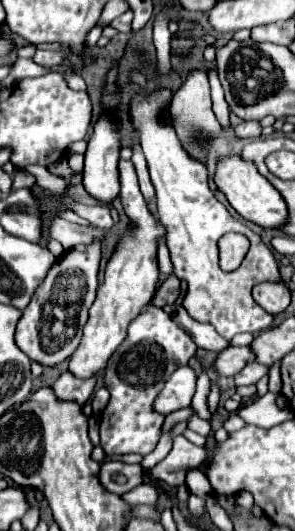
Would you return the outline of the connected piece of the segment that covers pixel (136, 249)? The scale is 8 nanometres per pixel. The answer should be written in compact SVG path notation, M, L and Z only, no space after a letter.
M119 160L119 182L121 182L121 202L125 214L133 220L133 230L121 238L115 254L111 256L105 270L105 282L97 288L97 298L89 308L89 322L83 330L83 340L77 352L69 358L69 372L83 380L101 376L105 372L109 358L113 356L117 346L125 340L127 326L151 302L161 278L157 268L157 240L159 236L165 234L165 228L155 222L145 204L133 162Z

